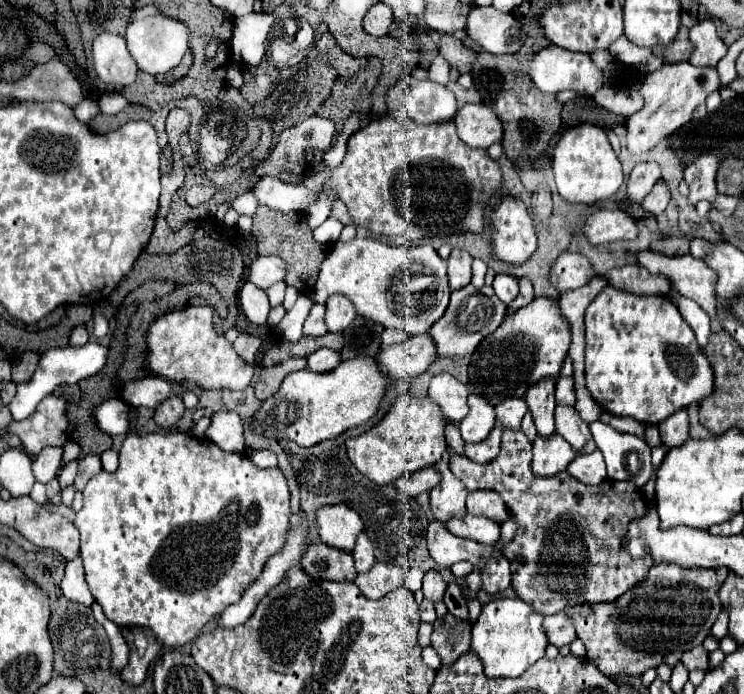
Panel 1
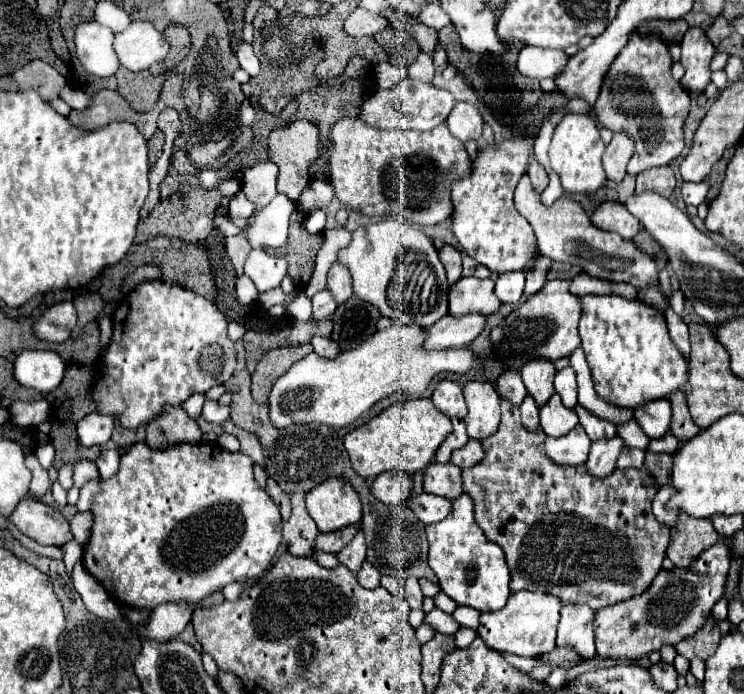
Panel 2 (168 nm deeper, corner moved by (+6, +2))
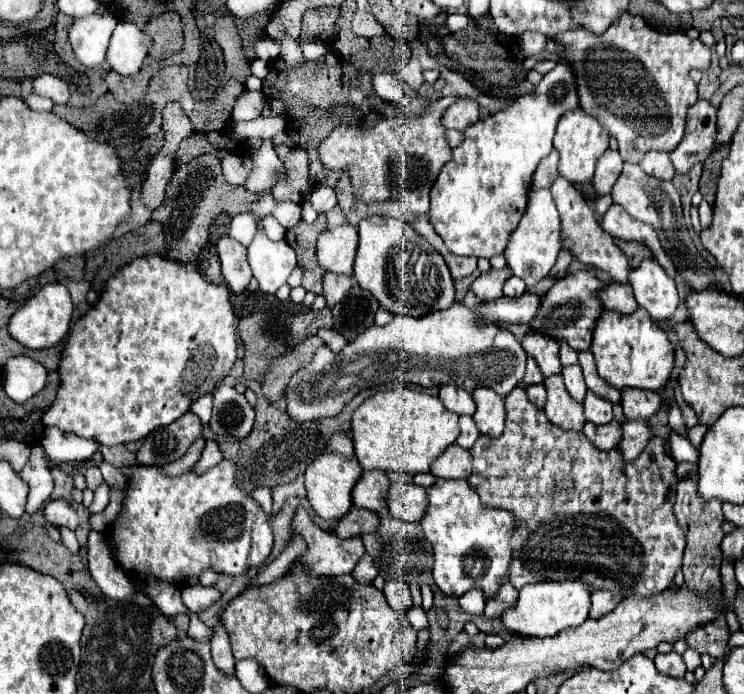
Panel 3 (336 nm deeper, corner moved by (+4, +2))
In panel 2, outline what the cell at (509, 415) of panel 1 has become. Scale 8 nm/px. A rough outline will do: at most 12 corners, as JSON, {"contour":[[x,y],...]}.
{"contour":[[505,372],[495,380],[501,400],[521,406],[527,396],[519,372]]}

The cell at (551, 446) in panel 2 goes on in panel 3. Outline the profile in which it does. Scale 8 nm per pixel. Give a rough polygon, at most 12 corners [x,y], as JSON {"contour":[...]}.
{"contour":[[623,420],[587,422],[583,432],[599,450],[617,448]]}

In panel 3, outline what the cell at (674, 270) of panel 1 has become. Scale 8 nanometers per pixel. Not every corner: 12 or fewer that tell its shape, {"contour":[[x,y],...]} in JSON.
{"contour":[[565,178],[551,184],[563,248],[627,282],[629,260]]}

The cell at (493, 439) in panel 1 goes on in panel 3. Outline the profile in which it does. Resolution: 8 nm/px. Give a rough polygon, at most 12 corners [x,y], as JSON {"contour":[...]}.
{"contour":[[451,444],[431,472],[461,480],[471,474],[469,450]]}

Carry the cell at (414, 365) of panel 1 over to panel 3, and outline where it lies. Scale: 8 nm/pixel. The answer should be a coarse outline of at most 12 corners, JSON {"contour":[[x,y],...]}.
{"contour":[[539,294],[493,300],[477,306],[491,322],[529,324]]}

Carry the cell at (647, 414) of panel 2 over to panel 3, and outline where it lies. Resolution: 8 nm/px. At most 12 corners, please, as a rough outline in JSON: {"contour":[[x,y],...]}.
{"contour":[[623,388],[627,420],[651,420],[661,408],[657,392]]}

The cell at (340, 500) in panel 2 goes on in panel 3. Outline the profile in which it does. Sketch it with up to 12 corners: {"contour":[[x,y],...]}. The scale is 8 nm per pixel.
{"contour":[[345,432],[305,470],[307,500],[341,520],[361,476]]}

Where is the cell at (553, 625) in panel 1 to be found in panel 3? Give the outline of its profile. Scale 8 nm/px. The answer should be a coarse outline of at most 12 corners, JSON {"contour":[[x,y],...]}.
{"contour":[[611,590],[591,596],[591,618],[609,614],[623,596]]}

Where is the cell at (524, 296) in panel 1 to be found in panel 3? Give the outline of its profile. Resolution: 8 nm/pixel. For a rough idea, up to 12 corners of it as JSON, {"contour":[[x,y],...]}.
{"contour":[[559,252],[559,258],[551,270],[553,276],[567,272],[573,256]]}

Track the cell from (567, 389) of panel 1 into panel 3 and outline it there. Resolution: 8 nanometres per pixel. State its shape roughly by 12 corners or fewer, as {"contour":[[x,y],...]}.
{"contour":[[579,364],[565,366],[569,394],[577,402],[583,402],[587,386]]}

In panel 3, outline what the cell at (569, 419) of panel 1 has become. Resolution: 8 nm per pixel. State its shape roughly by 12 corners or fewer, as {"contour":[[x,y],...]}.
{"contour":[[561,374],[549,376],[547,420],[563,430],[581,430],[583,404],[569,396]]}

